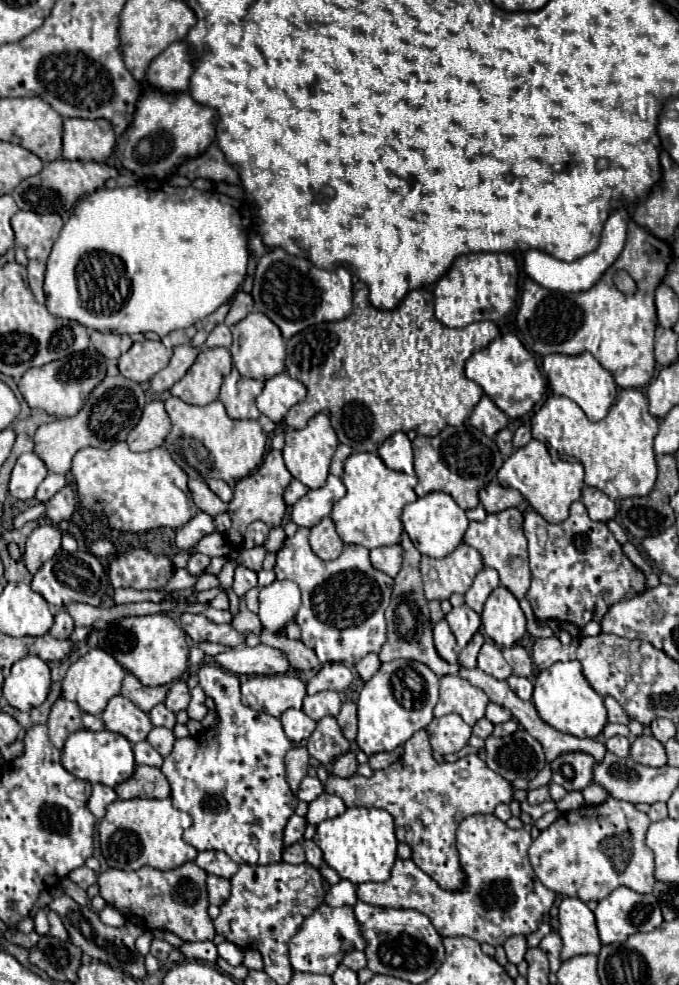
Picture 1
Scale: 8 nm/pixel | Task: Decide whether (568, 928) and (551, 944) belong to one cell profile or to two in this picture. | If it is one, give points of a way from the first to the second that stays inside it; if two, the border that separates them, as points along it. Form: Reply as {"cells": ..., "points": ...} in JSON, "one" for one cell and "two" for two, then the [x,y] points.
{"cells":"two","points":[[557,930],[557,933],[561,936],[562,941],[562,949],[560,952],[560,960],[562,962]]}

